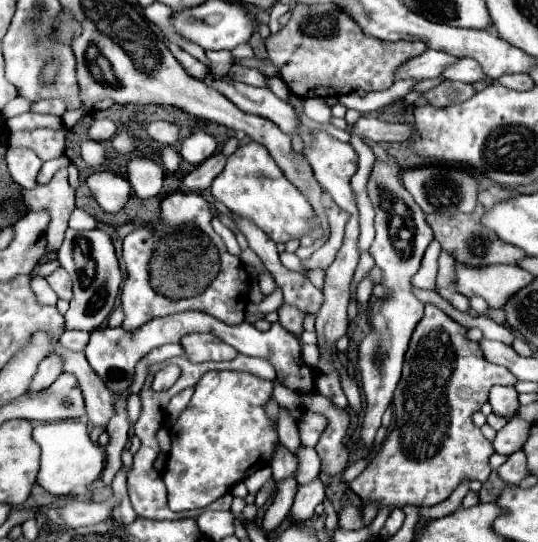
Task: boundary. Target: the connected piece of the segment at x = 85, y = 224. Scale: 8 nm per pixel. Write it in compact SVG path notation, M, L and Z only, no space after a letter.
M75 208L69 218L69 228L73 228L73 230L93 230L93 228L97 228L97 224L99 224L99 220L95 220L93 216L89 216L87 212L83 212L79 208Z

